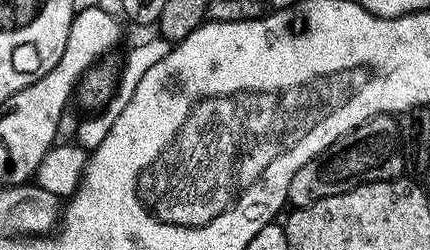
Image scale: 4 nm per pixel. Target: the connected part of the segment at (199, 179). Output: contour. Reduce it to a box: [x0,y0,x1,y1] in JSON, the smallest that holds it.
[135,66,369,232]

